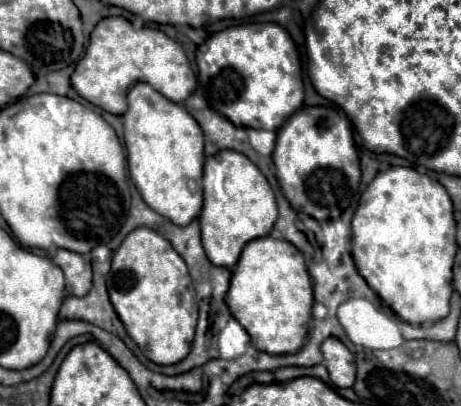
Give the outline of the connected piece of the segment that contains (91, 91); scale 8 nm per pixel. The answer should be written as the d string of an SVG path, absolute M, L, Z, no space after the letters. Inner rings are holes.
M122 16L100 20L92 30L88 48L72 74L74 90L84 100L110 114L124 114L126 94L138 82L148 82L156 92L176 104L184 102L196 88L196 76L190 68L184 48L168 38L162 30L146 26L136 30Z

